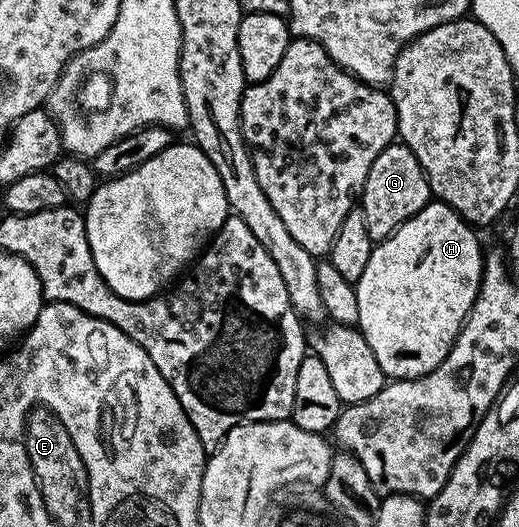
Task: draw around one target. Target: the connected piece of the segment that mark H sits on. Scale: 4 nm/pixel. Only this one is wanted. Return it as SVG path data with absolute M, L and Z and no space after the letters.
M433 200L422 212L410 216L386 241L373 245L366 269L354 284L358 296L358 329L389 379L421 378L446 360L458 332L464 327L482 280L485 251L480 250L475 233L457 210Z

